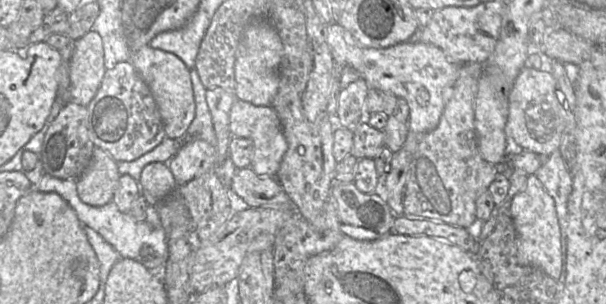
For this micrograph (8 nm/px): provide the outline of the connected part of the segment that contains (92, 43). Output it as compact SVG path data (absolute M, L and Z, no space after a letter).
M91 30L73 43L69 96L70 100L88 107L107 70L104 63L103 41L99 33Z

